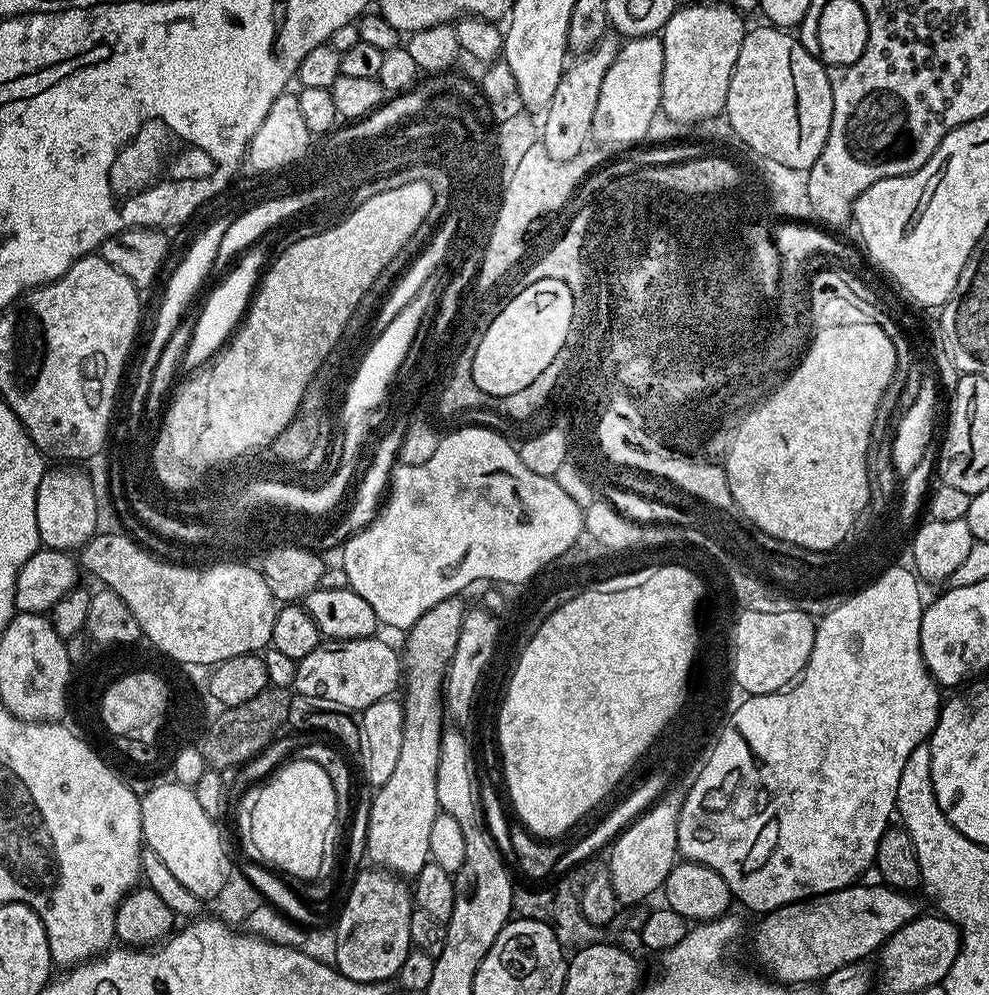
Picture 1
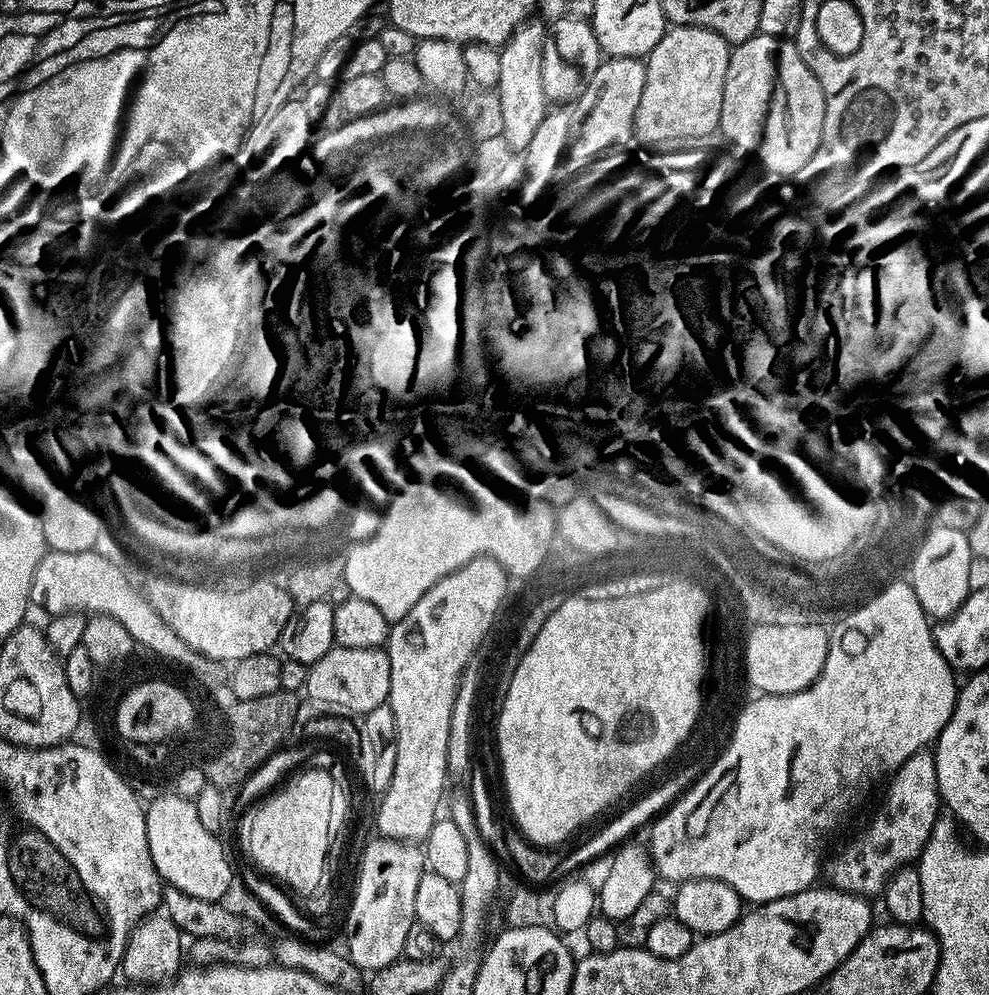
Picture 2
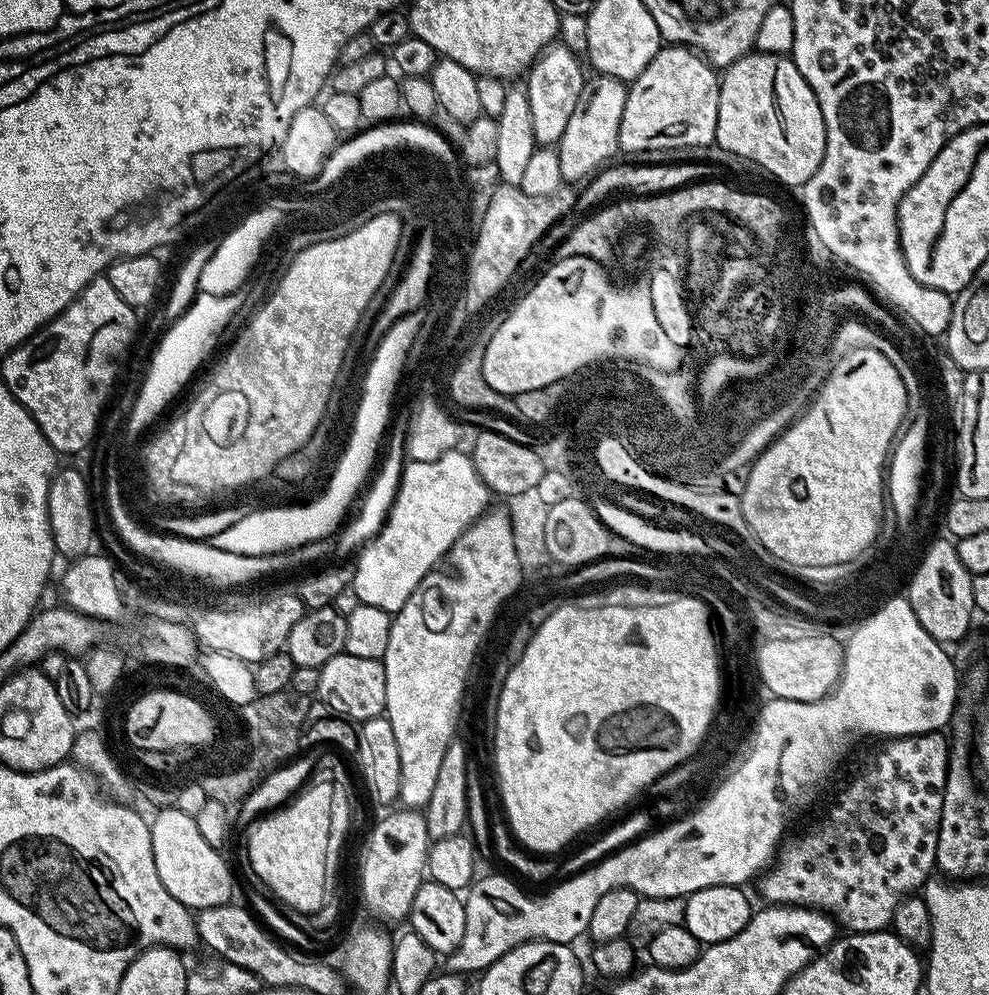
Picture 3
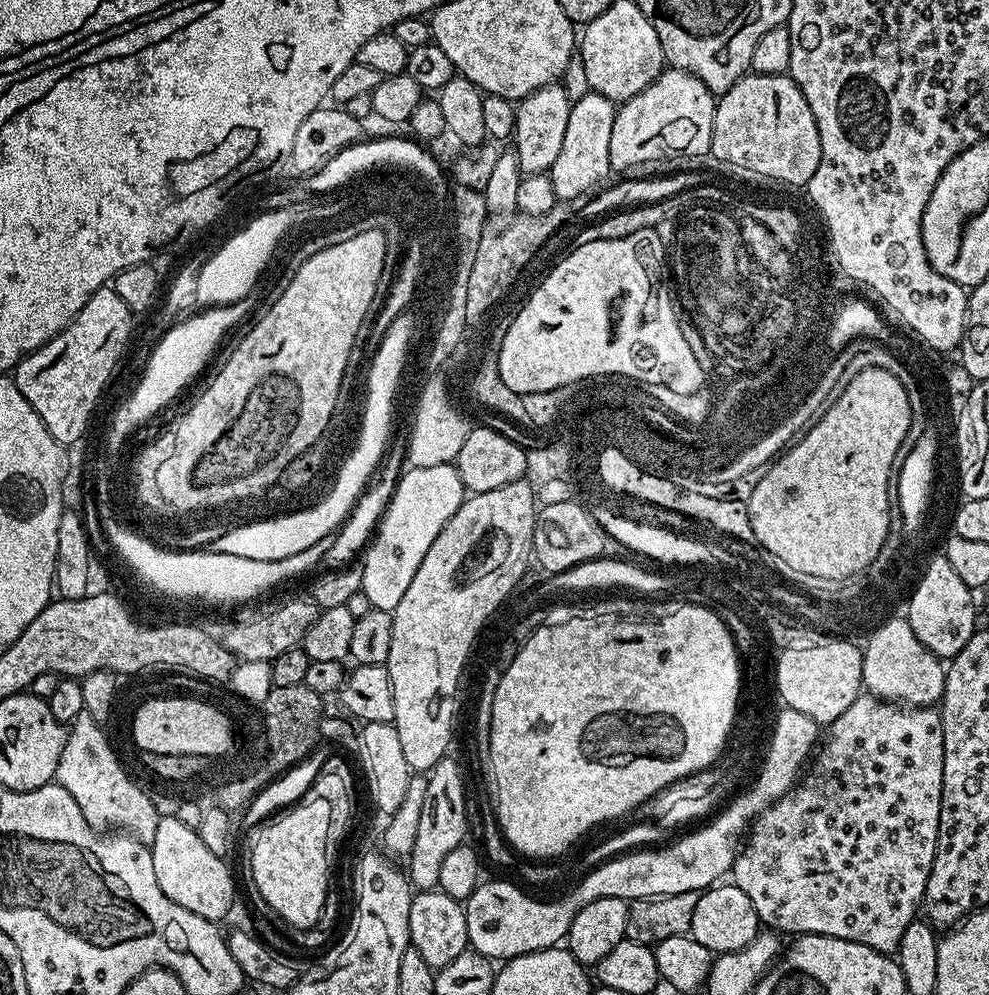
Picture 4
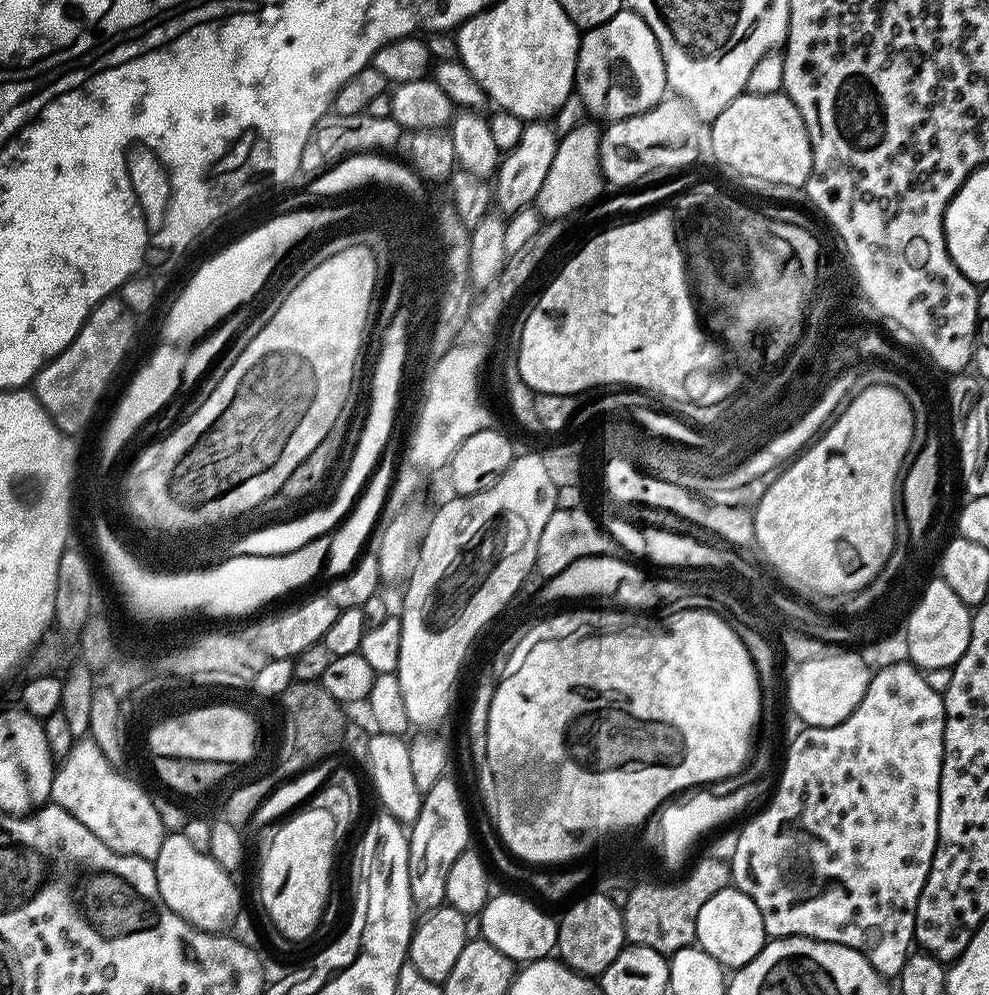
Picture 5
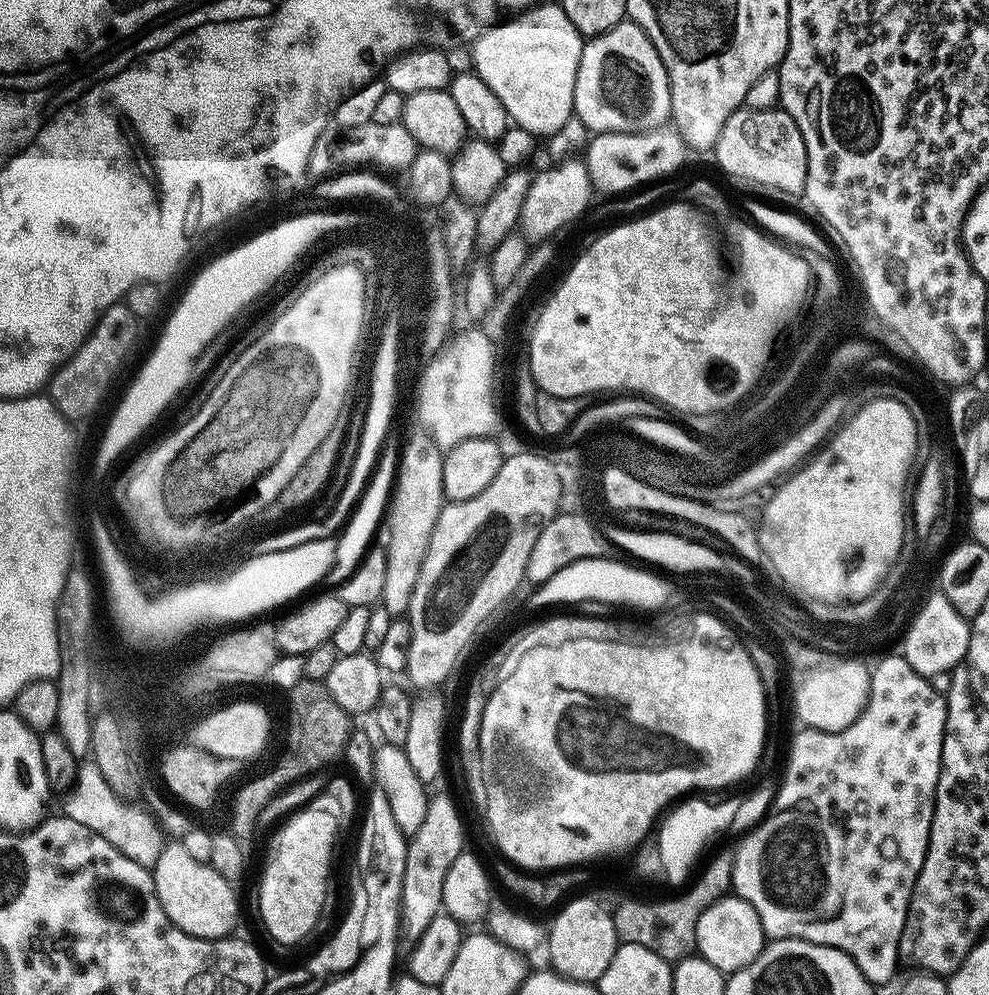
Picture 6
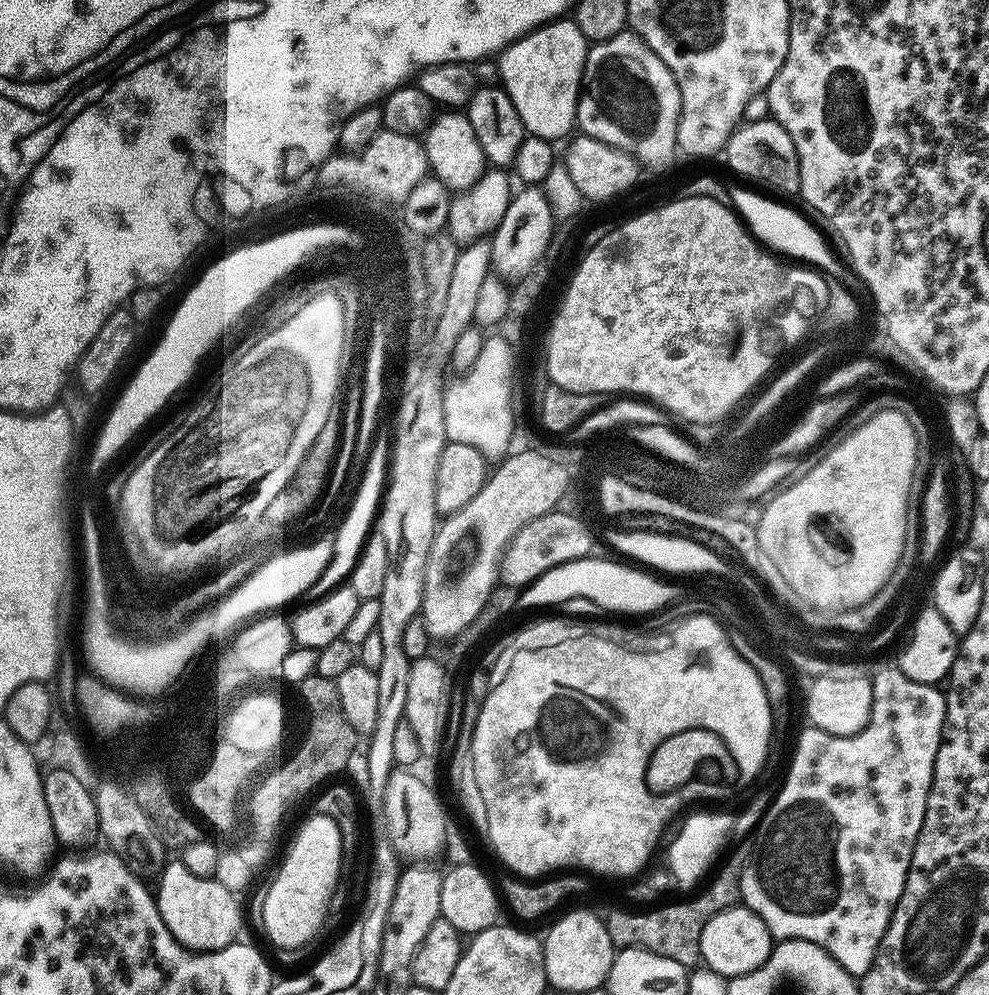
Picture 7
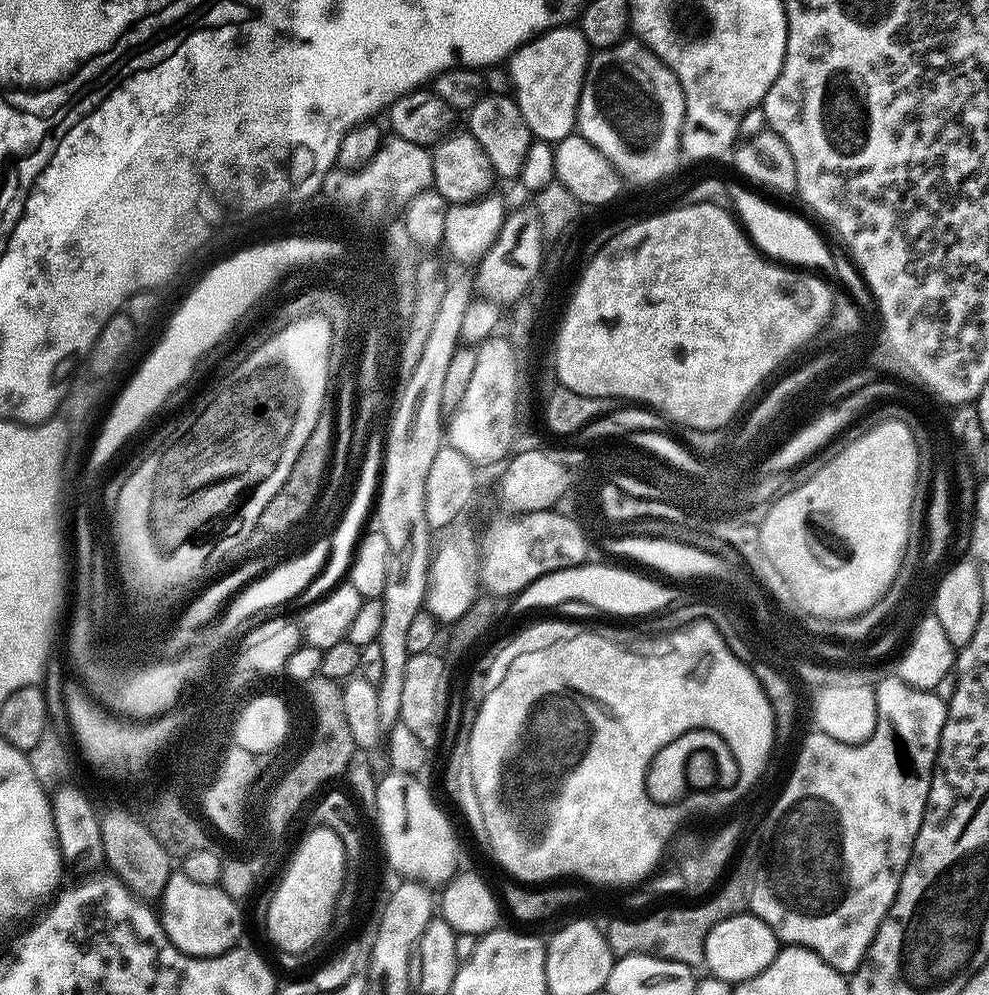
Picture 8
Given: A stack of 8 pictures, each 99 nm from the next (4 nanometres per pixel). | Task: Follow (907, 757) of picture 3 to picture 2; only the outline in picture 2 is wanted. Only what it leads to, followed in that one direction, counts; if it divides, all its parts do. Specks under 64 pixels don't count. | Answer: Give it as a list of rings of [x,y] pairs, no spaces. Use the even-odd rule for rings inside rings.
[[[928,750],[915,752],[891,773],[888,782],[888,793],[880,812],[873,814],[872,821],[832,861],[827,861],[827,883],[831,887],[855,896],[879,897],[888,879],[899,868],[907,868],[919,861],[930,838],[930,830],[942,812],[935,755]]]

